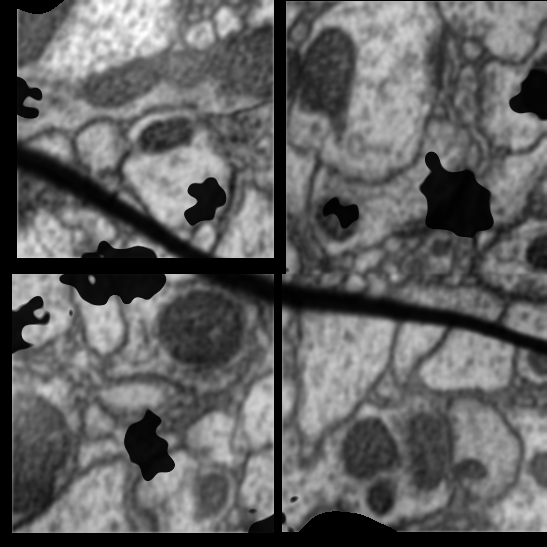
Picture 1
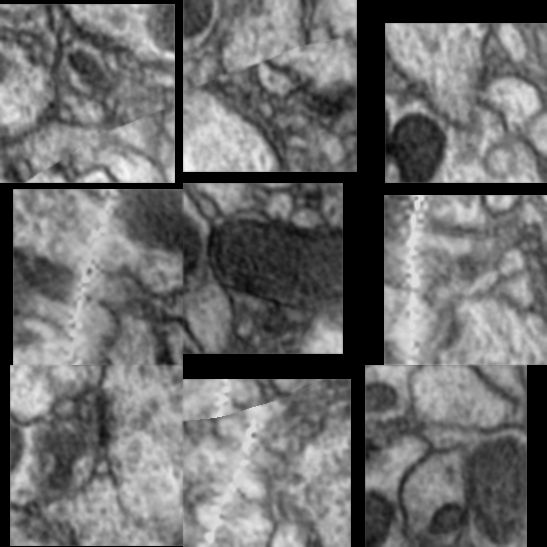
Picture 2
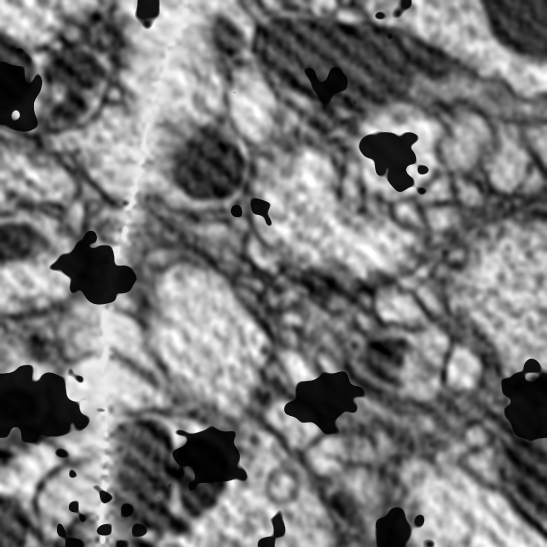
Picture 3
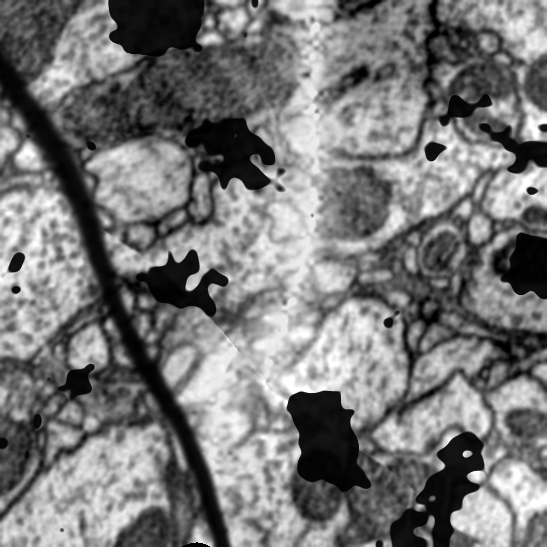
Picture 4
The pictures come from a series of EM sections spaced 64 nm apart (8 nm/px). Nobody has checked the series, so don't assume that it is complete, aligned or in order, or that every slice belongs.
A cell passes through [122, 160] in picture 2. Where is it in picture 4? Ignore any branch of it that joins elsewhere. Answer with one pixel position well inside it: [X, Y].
[470, 355]

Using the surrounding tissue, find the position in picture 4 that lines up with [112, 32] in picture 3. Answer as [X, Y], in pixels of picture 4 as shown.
[443, 47]

